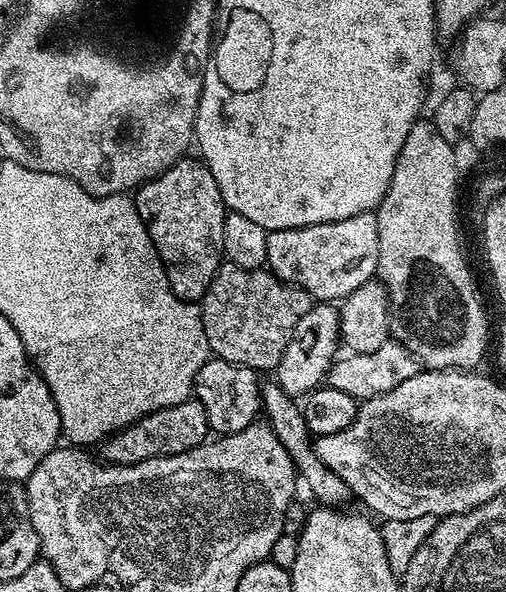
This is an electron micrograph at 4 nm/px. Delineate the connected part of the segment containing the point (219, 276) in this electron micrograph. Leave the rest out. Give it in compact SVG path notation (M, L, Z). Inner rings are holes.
M220 264L209 290L201 301L205 338L211 347L212 357L256 370L278 369L285 346L291 337L291 329L295 328L299 319L311 309L312 303L306 292L284 284L270 270L246 272L236 264Z

